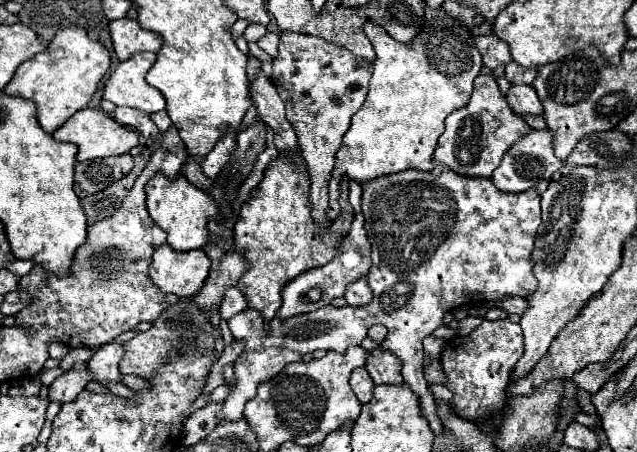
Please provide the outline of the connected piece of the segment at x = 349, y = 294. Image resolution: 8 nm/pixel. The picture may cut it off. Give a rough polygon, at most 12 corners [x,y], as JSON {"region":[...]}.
{"region":[[366,277],[350,283],[344,297],[348,305],[366,305],[372,299]]}

